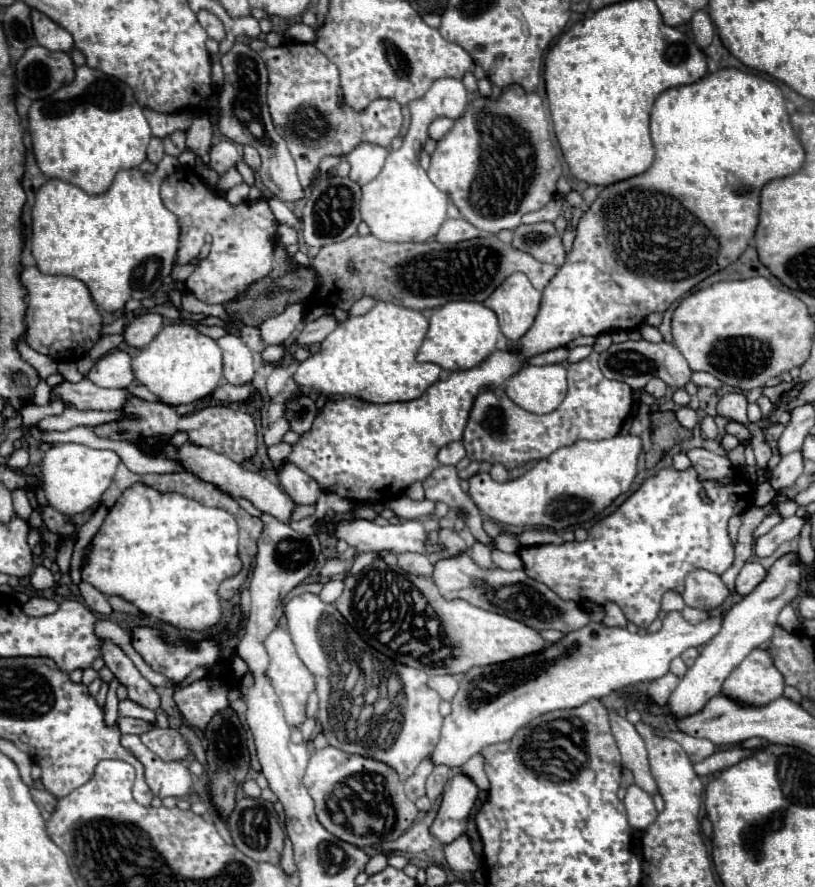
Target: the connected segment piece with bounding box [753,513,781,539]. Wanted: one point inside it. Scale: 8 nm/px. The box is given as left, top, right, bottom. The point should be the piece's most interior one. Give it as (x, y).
(767, 523)

